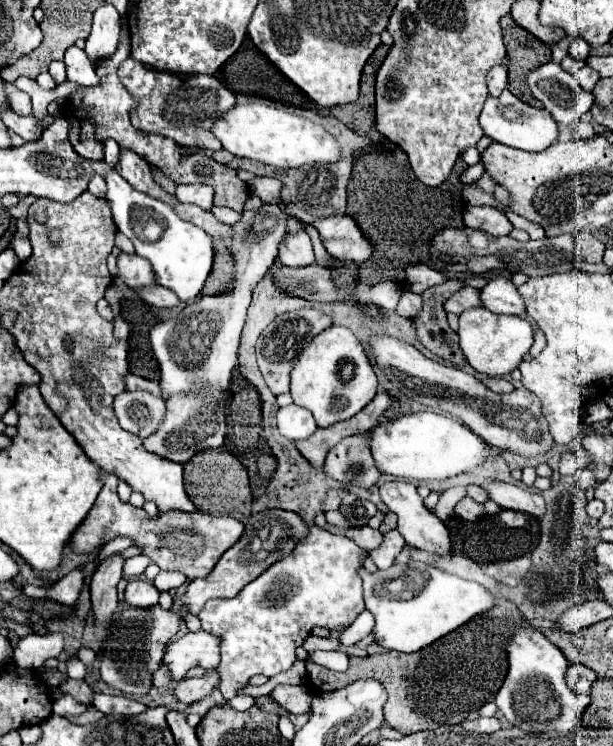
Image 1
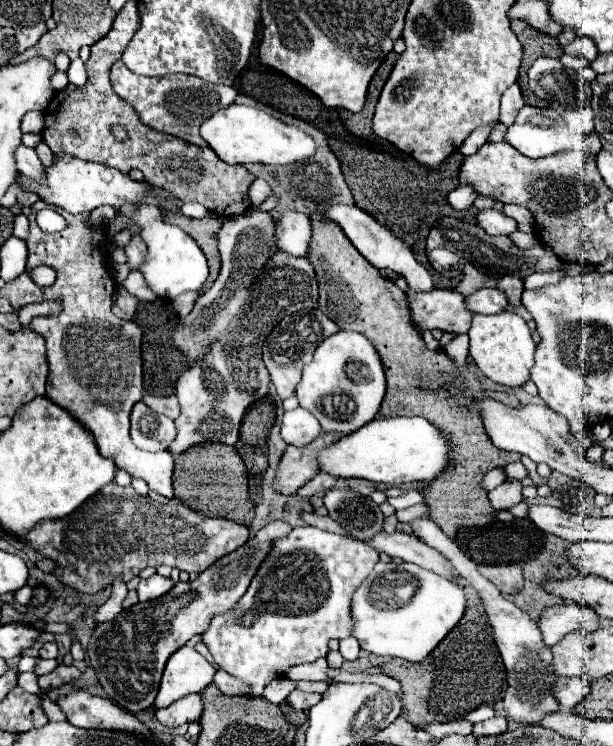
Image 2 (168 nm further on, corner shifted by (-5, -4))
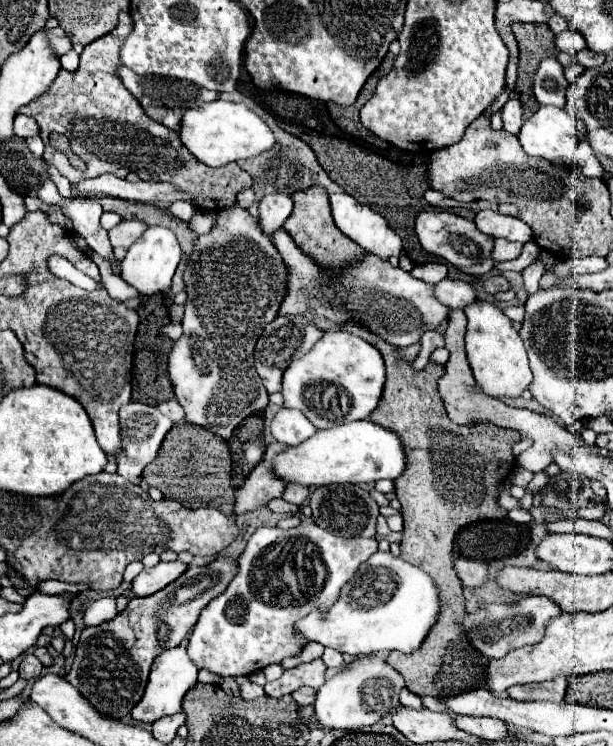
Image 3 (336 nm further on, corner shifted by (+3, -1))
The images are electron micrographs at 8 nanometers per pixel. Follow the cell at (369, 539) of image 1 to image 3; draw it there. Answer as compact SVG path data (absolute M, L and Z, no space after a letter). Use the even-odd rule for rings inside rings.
M271 499L271 501L267 503L267 507L269 507L271 511L275 511L275 513L281 513L281 515L299 515L303 521L313 521L313 517L303 517L303 515L299 513L299 507L287 505L287 501L283 501L283 499Z

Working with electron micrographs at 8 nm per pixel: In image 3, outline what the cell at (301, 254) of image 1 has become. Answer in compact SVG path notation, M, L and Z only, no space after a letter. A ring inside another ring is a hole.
M275 193L275 195L265 195L259 201L259 223L261 229L271 235L275 229L283 227L285 219L291 215L293 211L293 201L289 195L283 193Z

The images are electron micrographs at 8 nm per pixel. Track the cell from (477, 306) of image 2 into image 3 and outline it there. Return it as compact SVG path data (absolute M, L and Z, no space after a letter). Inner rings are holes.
M449 277L433 285L433 295L449 309L465 309L467 305L477 301L477 293L469 283L461 279L449 279Z

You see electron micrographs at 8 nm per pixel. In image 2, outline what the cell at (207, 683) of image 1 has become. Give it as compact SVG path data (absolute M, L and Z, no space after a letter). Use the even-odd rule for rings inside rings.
M195 692L195 694L187 694L183 698L179 698L177 702L173 702L167 708L155 710L155 716L161 724L173 728L173 726L179 726L185 722L199 720L201 712L203 712L203 700L201 700L201 694Z

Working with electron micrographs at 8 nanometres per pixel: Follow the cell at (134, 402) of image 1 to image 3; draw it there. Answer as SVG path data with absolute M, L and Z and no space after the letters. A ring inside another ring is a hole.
M127 403L119 409L119 429L121 429L121 453L115 455L117 459L117 473L123 475L125 479L129 479L131 483L139 483L141 481L141 473L145 469L145 465L149 465L167 431L173 427L171 419L165 417L163 413L159 413L157 407L151 407L151 405L145 405L145 403Z

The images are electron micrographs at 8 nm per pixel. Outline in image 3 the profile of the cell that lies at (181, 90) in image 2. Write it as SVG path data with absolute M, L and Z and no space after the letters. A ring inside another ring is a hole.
M121 67L119 75L123 79L123 85L135 95L135 99L141 103L141 107L145 109L145 113L151 119L155 119L157 123L161 123L161 125L165 125L169 129L177 129L179 127L179 121L181 121L183 113L189 107L199 107L201 103L215 101L217 95L219 95L219 93L209 91L209 89L203 89L203 87L191 83L191 81L169 79L169 77L159 77L159 75L137 75L137 73L133 73L127 67Z

